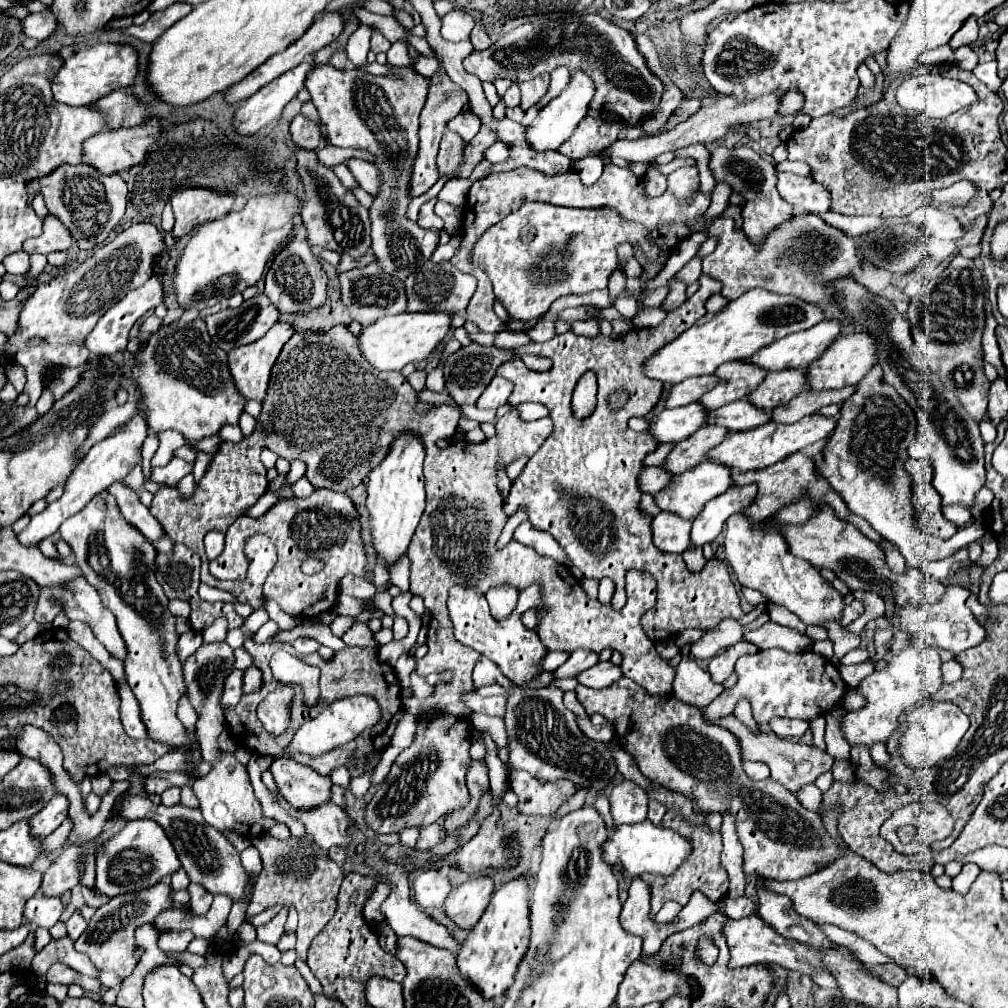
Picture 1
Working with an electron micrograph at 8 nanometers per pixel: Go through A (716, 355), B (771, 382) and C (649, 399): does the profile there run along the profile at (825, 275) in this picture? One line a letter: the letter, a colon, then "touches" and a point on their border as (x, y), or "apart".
A: touches (776, 293)
B: apart
C: touches (715, 279)

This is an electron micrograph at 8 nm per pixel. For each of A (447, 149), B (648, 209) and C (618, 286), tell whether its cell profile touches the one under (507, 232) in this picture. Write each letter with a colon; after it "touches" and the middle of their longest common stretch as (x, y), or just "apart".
A: apart
B: touches (545, 203)
C: touches (610, 277)

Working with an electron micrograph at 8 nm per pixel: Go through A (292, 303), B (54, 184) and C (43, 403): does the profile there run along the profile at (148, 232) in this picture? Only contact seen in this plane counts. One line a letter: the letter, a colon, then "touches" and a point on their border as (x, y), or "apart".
A: apart
B: touches (101, 244)
C: touches (39, 396)

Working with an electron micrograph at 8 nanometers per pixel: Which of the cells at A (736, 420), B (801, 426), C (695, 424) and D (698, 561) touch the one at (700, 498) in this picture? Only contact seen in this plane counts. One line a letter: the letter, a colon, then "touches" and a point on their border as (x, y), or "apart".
A: apart
B: touches (721, 463)
C: apart
D: apart

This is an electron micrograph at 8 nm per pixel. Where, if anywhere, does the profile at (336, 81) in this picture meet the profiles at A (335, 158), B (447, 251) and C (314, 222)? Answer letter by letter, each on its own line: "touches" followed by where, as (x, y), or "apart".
A: touches (355, 148)
B: touches (433, 251)
C: touches (370, 228)

